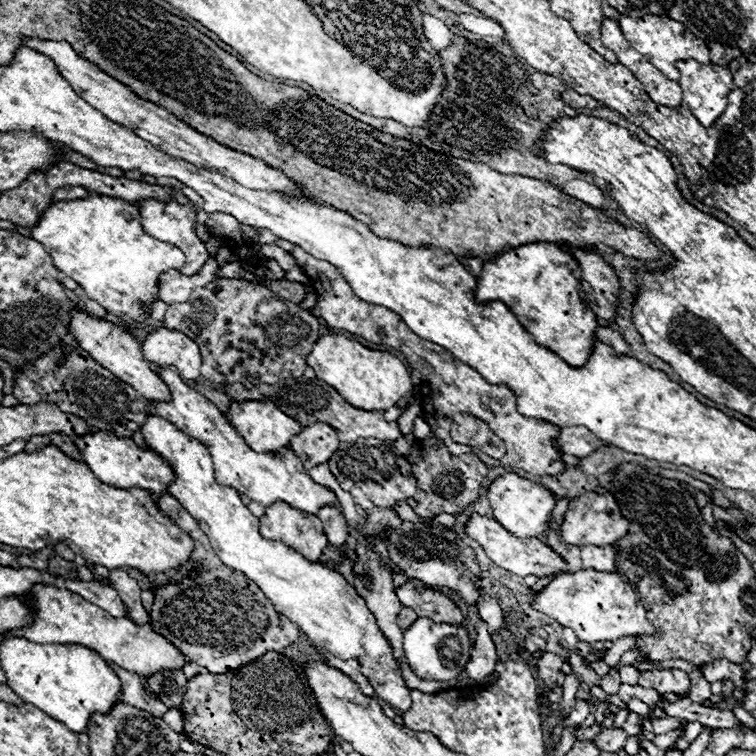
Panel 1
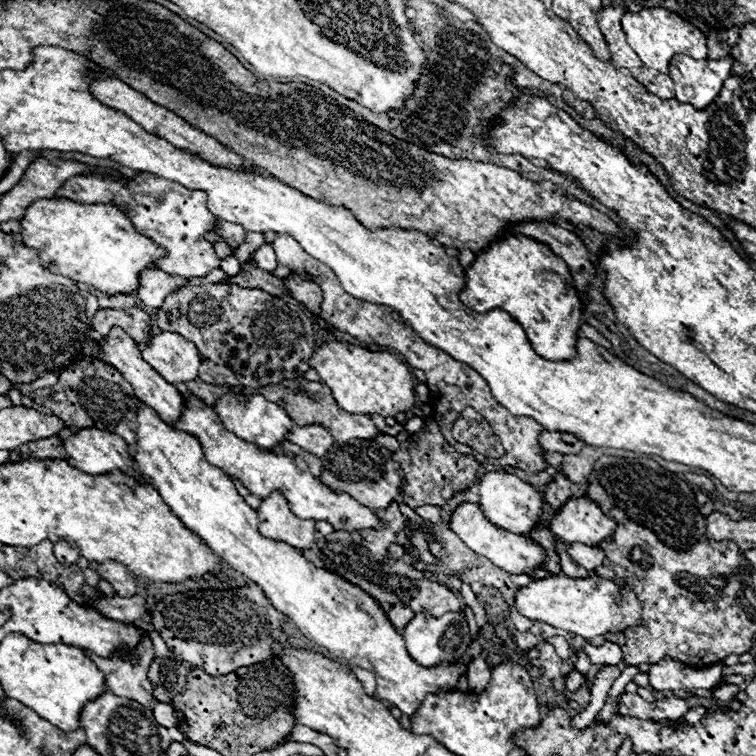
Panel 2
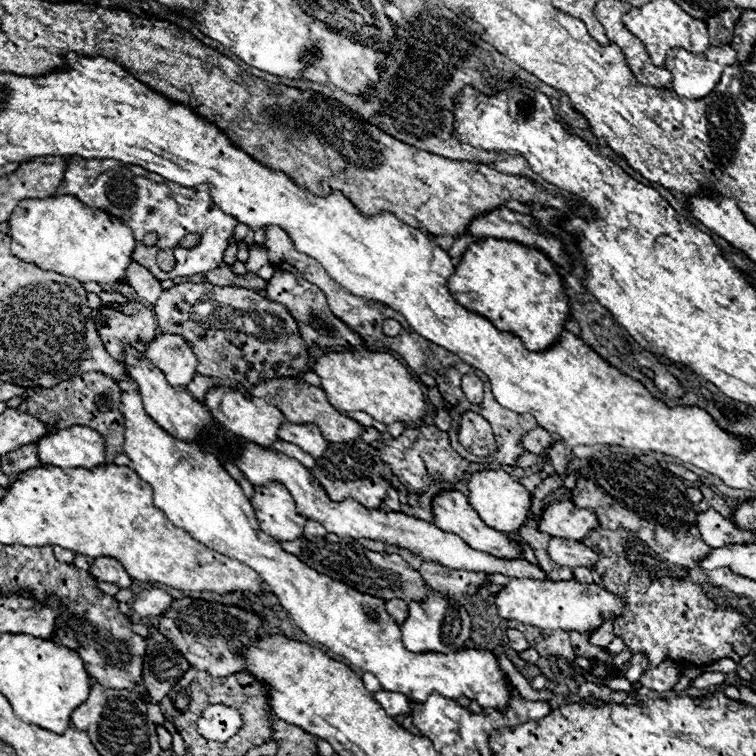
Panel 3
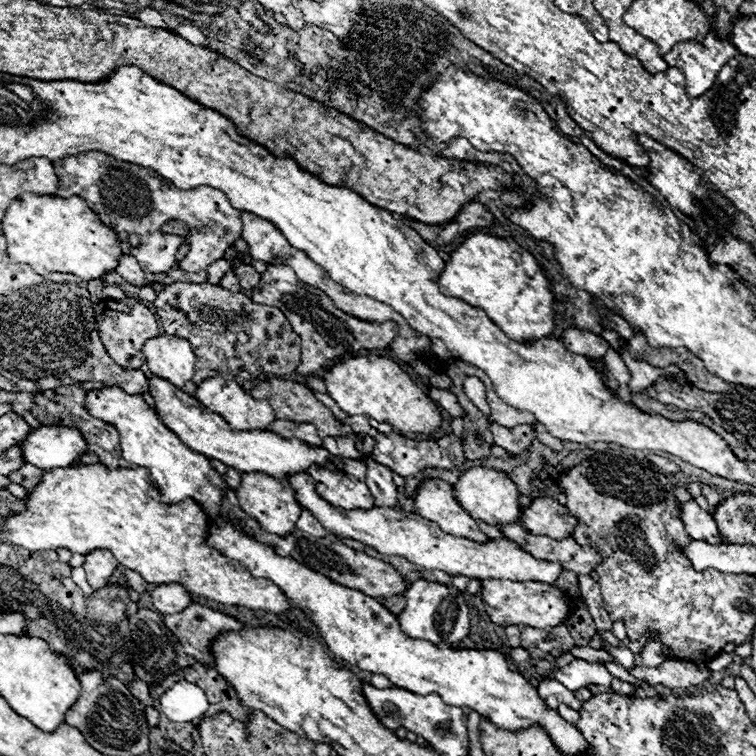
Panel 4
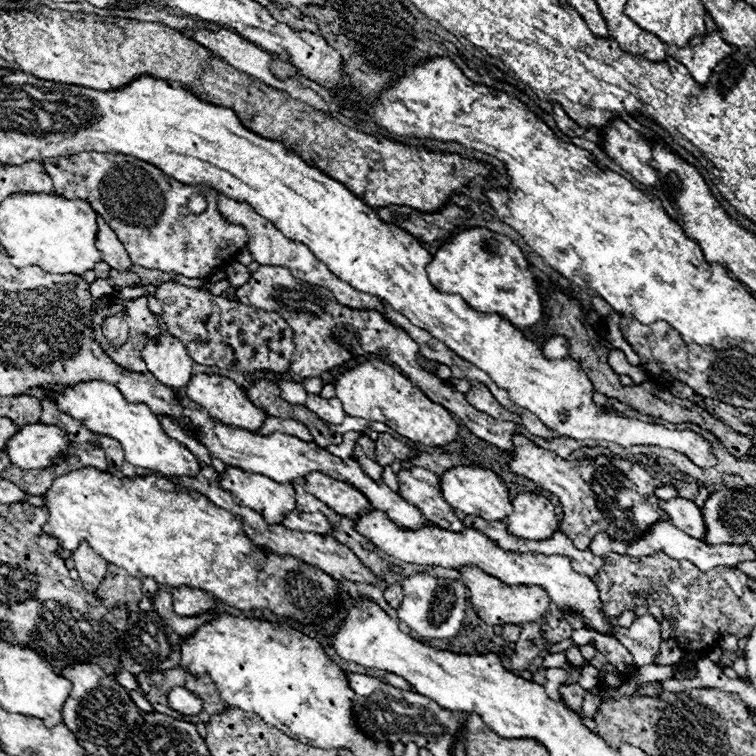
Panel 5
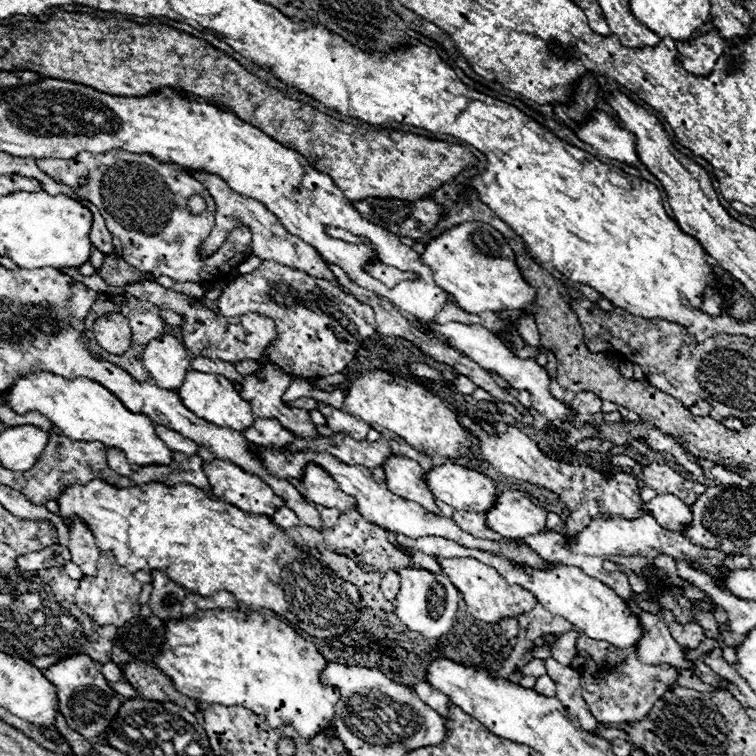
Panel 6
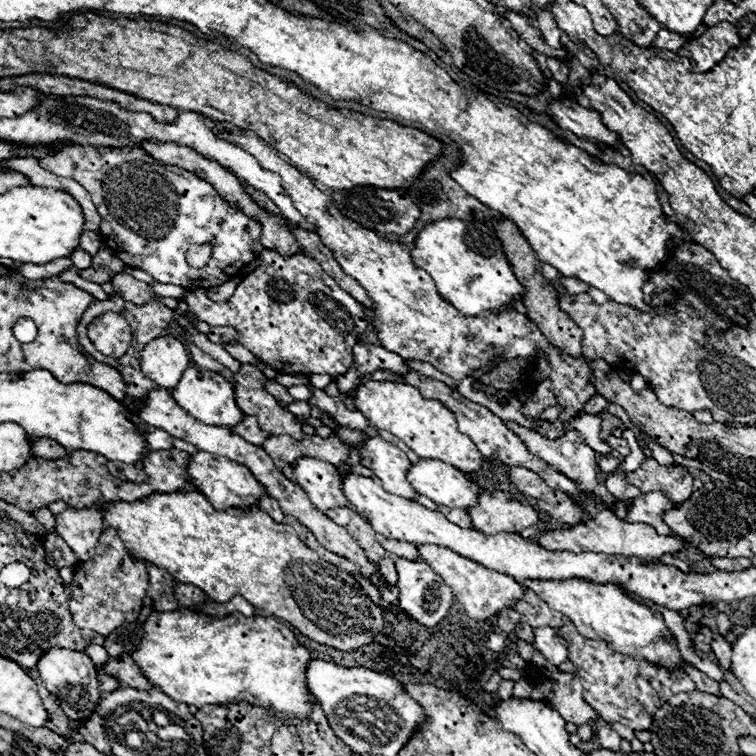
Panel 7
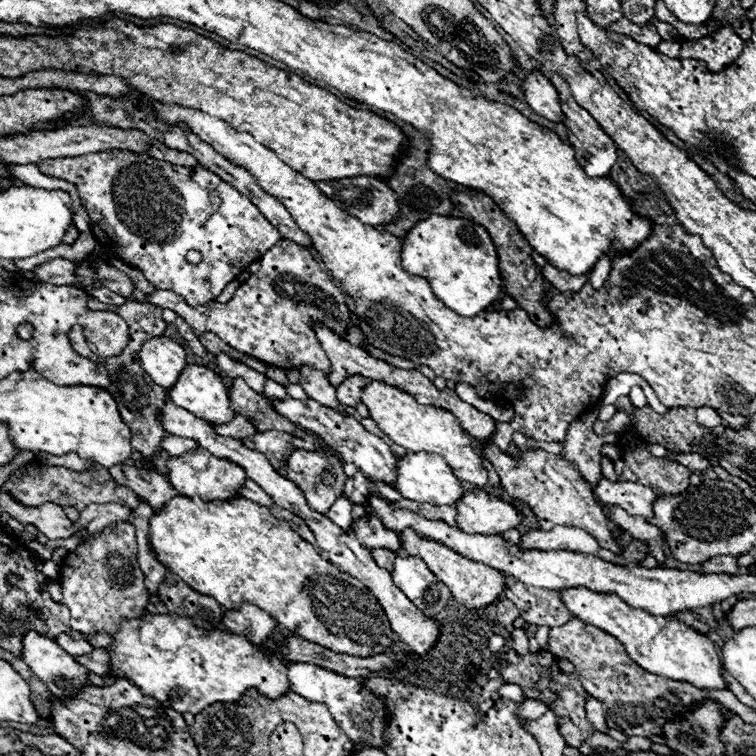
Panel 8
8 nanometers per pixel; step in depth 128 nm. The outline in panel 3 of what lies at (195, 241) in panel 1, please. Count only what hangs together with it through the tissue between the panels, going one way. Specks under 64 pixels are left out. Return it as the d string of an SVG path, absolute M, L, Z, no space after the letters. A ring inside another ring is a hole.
M68 158L68 170L64 174L64 180L60 188L56 190L56 196L70 194L78 198L82 204L92 208L102 208L110 212L112 216L120 218L126 226L130 226L134 238L136 238L136 250L132 254L134 262L148 268L158 280L168 280L176 276L194 276L200 272L214 270L222 264L224 250L228 246L228 238L234 232L234 226L238 224L234 218L228 218L228 214L220 212L220 208L214 206L208 184L200 184L192 190L186 190L180 186L180 204L174 198L174 192L168 184L156 184L148 178L134 176L128 166L120 162L100 162L100 160L86 160L86 158ZM150 232L158 234L158 242L154 246L142 244L142 238ZM188 234L200 234L202 240L196 248L182 248L180 240ZM164 248L172 248L176 266L170 272L164 272L156 264L156 254Z

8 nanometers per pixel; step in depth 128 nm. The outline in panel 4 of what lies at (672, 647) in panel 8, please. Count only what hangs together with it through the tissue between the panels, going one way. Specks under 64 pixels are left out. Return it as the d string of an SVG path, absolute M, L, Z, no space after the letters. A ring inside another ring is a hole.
M292 474L286 478L296 494L298 504L312 512L316 520L334 536L340 538L352 538L358 542L364 542L366 546L378 550L380 554L390 556L402 556L418 566L424 566L426 570L442 570L452 576L468 576L468 578L480 578L480 580L512 580L512 582L548 582L554 584L558 574L562 572L562 566L558 562L536 562L536 558L528 556L520 546L514 542L508 542L504 538L490 540L486 544L472 542L468 538L458 538L452 534L444 534L434 522L424 520L422 516L414 512L406 512L402 508L372 508L372 510L342 510L326 500L320 498L316 492L314 480L306 474Z

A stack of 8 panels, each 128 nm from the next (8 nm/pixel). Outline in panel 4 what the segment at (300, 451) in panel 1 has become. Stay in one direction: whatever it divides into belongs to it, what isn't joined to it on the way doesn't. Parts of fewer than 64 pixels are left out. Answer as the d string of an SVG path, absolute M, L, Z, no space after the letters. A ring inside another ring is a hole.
M276 420L272 422L272 426L268 426L270 432L280 434L282 438L296 438L308 446L314 448L322 448L322 438L318 436L318 430L313 424L288 422L288 420Z

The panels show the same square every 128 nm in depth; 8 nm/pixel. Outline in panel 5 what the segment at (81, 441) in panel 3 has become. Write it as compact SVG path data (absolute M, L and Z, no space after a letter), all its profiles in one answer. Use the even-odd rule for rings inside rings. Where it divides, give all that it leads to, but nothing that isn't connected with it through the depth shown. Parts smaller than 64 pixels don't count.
M22 426L20 434L4 448L14 466L22 470L48 468L62 460L62 454L68 450L70 438L58 426Z

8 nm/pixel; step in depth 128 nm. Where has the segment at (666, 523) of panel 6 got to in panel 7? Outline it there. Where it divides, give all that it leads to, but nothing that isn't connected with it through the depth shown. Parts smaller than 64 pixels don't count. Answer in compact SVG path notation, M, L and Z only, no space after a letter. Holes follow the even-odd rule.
M648 492L648 494L640 494L634 498L632 508L626 516L626 522L644 522L650 524L658 530L658 534L672 534L670 526L664 524L662 514L668 510L674 510L676 504L672 504L668 500L666 494L662 492Z

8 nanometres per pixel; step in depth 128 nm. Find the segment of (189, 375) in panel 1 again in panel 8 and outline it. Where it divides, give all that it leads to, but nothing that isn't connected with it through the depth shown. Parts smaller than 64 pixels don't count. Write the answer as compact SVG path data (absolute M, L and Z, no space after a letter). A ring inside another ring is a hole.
M158 336L142 344L140 362L144 366L144 372L158 386L168 390L176 384L180 372L186 368L186 352L178 342L166 336Z

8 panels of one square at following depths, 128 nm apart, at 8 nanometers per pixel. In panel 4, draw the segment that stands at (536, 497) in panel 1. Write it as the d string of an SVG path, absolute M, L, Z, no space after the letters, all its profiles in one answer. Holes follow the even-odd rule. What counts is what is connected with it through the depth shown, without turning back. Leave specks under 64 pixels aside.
M488 466L470 468L470 470L462 472L458 484L454 484L454 496L460 502L460 506L470 512L472 518L482 520L492 526L504 526L504 524L518 522L520 512L522 512L522 506L518 502L520 492L518 492L516 484L506 474L496 472L494 468L488 468Z

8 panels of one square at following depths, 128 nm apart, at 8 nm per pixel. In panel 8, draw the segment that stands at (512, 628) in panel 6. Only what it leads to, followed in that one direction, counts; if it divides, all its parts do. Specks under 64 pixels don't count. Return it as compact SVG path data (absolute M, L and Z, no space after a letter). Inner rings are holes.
M502 598L496 606L498 606L498 622L502 626L510 626L520 616L518 610L512 606L512 602L508 602L506 598Z

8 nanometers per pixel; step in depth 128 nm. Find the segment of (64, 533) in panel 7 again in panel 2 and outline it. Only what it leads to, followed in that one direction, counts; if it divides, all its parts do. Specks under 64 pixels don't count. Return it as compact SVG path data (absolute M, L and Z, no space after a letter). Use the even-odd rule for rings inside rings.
M112 560L100 562L98 574L100 574L102 578L106 578L106 580L114 586L114 590L116 590L118 596L132 598L132 596L136 594L136 580L134 580L134 576L126 570L126 566L122 566L122 564L118 564L118 562L112 562Z

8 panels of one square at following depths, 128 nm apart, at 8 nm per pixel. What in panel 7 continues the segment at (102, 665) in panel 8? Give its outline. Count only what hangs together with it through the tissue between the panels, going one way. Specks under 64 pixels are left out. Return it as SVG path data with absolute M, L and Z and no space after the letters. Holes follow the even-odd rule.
M122 654L120 658L108 658L104 666L104 674L114 676L122 686L132 686L136 690L152 690L152 682L142 674L142 670L132 662L128 654Z

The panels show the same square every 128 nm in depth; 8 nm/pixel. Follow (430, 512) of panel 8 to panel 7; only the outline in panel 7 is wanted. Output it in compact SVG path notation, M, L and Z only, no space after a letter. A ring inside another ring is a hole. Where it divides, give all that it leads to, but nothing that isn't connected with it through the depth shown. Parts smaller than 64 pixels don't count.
M438 506L438 512L442 512L450 522L454 522L460 528L472 528L472 518L468 510L448 510L446 506Z

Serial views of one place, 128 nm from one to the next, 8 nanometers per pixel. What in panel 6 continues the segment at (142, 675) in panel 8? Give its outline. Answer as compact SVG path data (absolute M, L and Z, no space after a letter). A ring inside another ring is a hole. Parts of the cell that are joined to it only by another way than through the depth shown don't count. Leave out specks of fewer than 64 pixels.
M220 610L220 614L200 614L200 618L184 618L184 620L180 620L180 622L166 622L166 646L164 646L164 650L160 652L160 658L156 658L156 668L164 670L164 672L172 678L174 686L176 686L182 694L186 694L186 696L190 696L190 698L194 698L194 700L200 700L200 702L208 702L208 704L244 706L244 708L252 710L254 714L264 716L266 722L268 722L268 726L272 726L272 728L292 726L292 728L300 734L300 738L306 738L306 740L308 740L308 738L314 738L316 734L326 732L326 730L336 738L334 712L336 712L336 704L338 704L338 700L340 700L340 690L334 688L334 686L324 686L324 684L320 684L320 674L322 674L324 666L326 666L326 660L324 660L324 656L316 650L316 646L314 646L312 642L304 640L304 638L302 638L294 628L290 628L288 624L284 624L284 622L280 622L278 618L272 618L272 616L262 616L262 614L258 614L258 612L250 612L250 614L246 616L244 612L238 612L238 610Z

